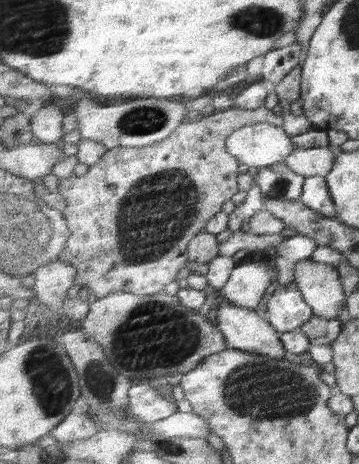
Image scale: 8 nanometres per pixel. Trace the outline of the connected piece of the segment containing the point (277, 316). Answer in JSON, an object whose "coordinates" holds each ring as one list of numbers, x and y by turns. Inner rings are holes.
{"coordinates":[[296,281,276,289,267,305,267,317,281,334,297,331,315,314]]}

